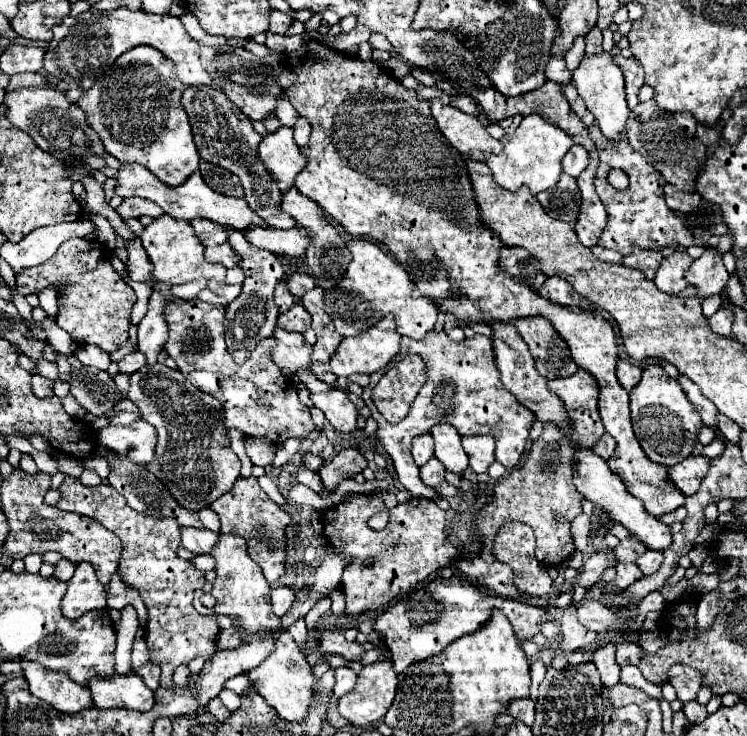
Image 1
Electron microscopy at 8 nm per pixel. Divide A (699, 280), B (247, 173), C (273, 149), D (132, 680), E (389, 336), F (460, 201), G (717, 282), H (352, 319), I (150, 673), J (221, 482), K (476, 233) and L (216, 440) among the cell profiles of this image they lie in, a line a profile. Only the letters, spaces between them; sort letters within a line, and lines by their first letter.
A G
B
C
D
E
F K
H
I
J L

